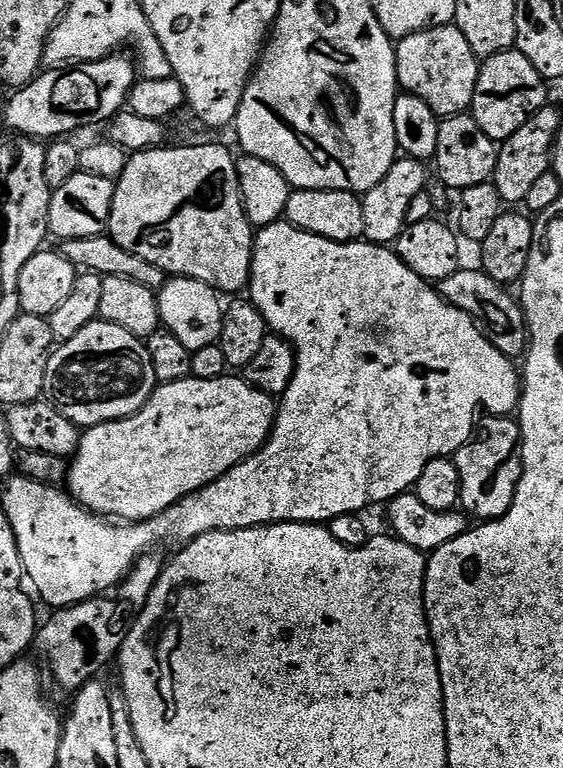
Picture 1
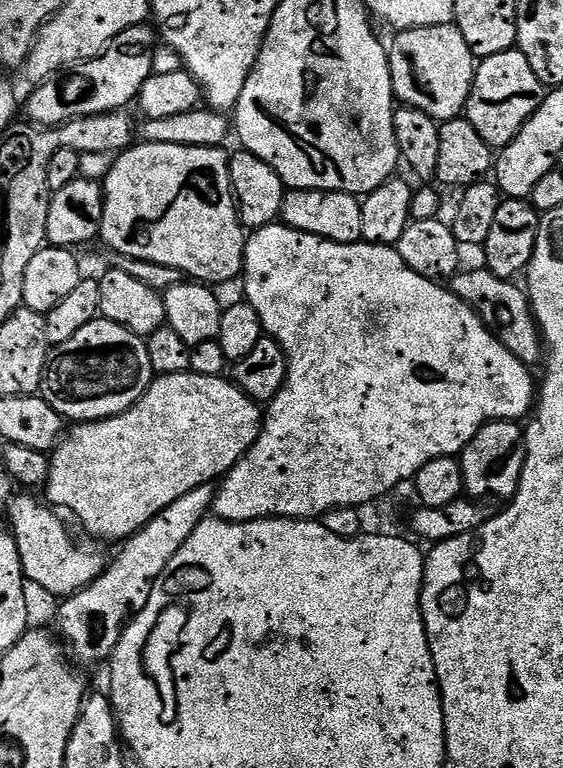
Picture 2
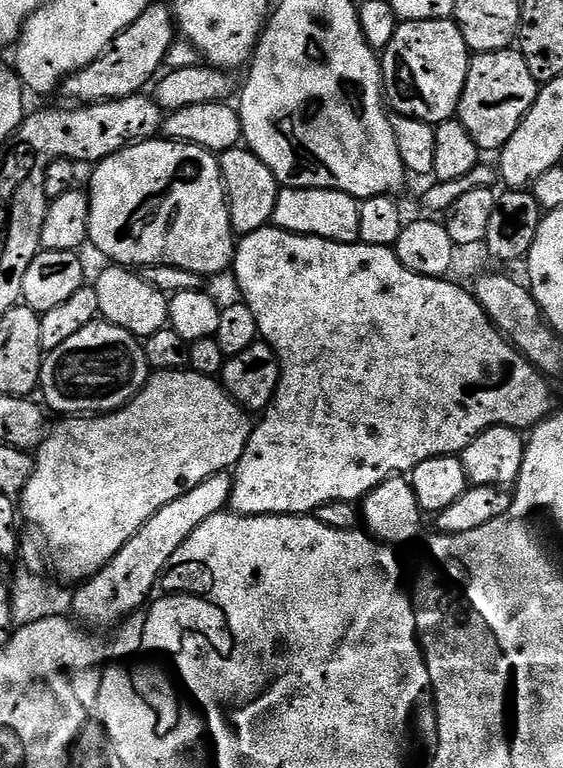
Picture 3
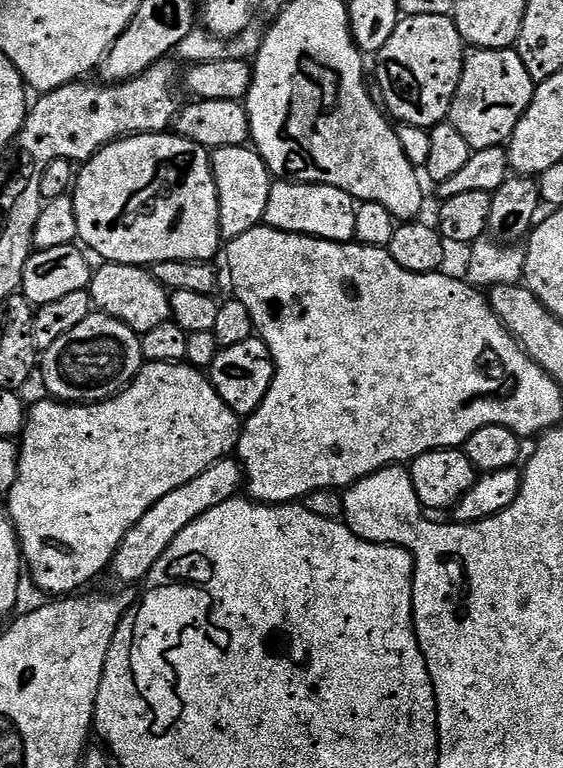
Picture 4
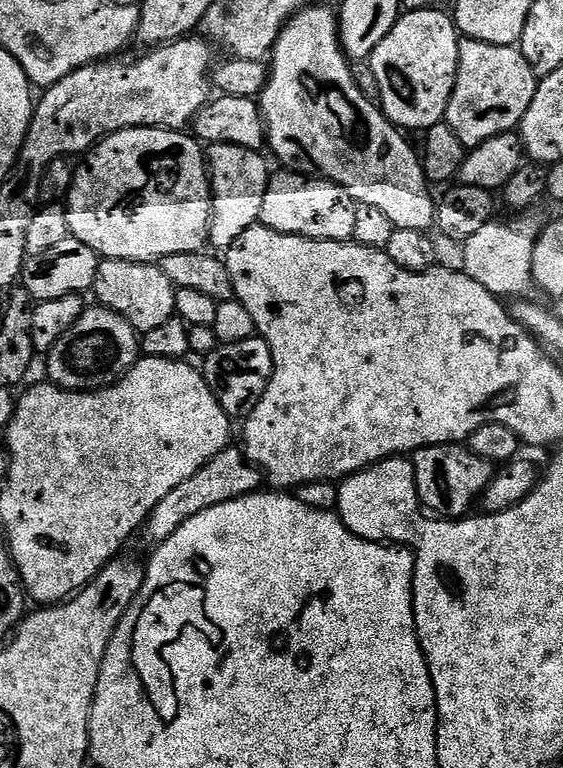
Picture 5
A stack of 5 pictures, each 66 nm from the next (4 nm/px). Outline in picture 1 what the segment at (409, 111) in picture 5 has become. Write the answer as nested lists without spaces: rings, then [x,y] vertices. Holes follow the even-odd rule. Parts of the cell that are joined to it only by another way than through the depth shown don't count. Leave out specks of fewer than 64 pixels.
[[[455,23],[443,24],[437,28],[427,28],[410,34],[396,44],[396,82],[405,93],[416,95],[426,102],[440,118],[446,116],[463,116],[471,109],[474,102],[474,90],[478,86],[478,74],[481,61],[470,50],[466,34]]]

